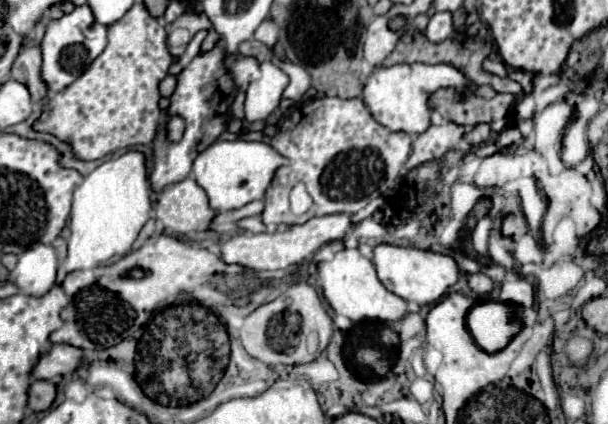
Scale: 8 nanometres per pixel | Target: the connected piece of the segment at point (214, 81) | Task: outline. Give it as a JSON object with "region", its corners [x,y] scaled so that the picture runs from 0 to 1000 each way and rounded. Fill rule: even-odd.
{"region":[[[360,97],[347,120],[324,130],[314,153],[308,153],[294,177],[291,177],[291,205],[281,224],[281,243],[278,257],[271,267],[271,276],[262,290],[258,304],[258,323],[252,333],[252,370],[255,370],[255,394],[248,403],[248,441],[255,450],[265,450],[275,436],[294,432],[304,417],[314,413],[314,394],[321,370],[337,356],[344,342],[350,342],[363,314],[373,304],[373,285],[377,285],[377,252],[387,233],[390,205],[387,205],[387,186],[380,177],[380,167],[370,158],[370,139],[373,139],[373,120],[370,120],[370,97]],[[294,271],[298,281],[304,281],[304,318],[294,337],[281,337],[275,328],[275,285]]]}

